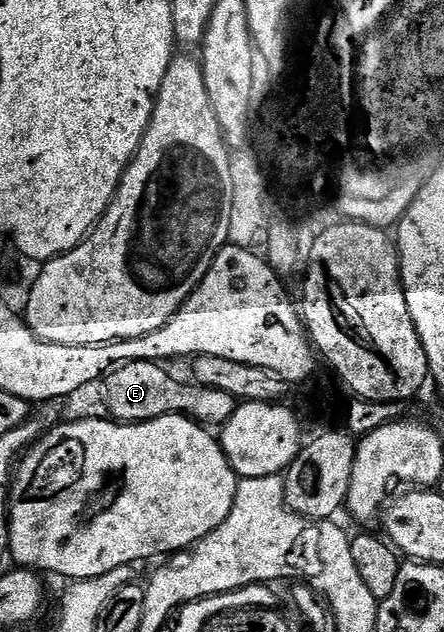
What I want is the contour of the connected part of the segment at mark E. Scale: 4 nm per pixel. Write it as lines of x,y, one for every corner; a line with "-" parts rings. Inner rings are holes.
131,362
106,376
104,388
108,415
122,424
142,424
176,414
188,416
202,426
224,426
239,403
231,394
223,394
223,390
175,382
172,371
157,362

